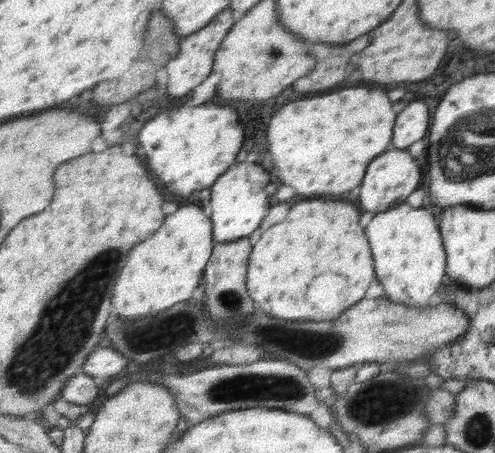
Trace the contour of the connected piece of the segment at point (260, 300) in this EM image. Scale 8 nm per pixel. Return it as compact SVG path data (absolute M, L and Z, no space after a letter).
M300 201L284 221L272 225L254 245L247 270L249 295L259 311L278 319L330 321L354 306L365 297L366 289L375 281L372 252L364 231L358 225L358 209L348 201Z

